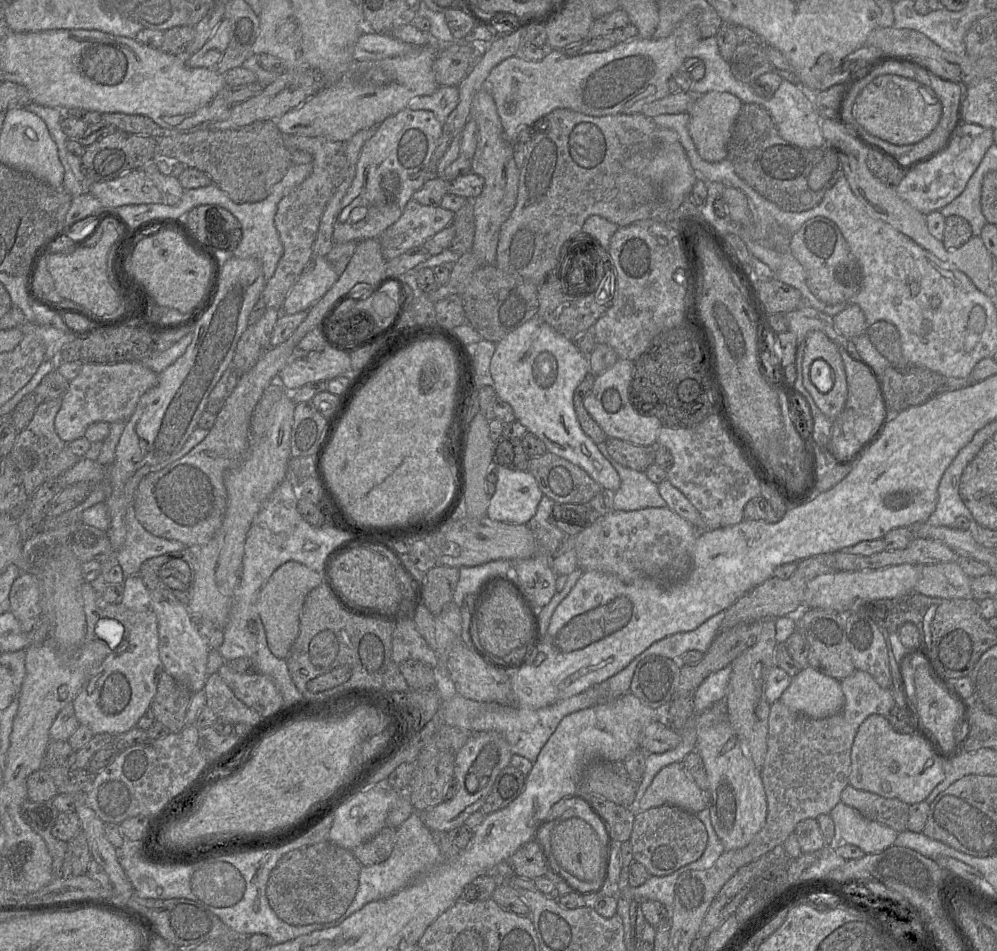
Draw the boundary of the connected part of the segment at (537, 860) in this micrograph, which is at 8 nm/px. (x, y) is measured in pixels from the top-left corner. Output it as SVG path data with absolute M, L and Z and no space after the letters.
M533 840L521 846L508 860L515 876L534 880L544 876L547 868L538 844Z

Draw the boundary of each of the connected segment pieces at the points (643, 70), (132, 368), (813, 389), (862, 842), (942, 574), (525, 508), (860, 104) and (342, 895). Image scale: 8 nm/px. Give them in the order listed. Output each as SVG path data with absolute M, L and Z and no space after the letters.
M694 9L680 22L675 30L663 39L643 39L617 43L602 52L569 56L562 50L548 49L545 57L538 62L526 61L517 56L509 57L496 65L486 79L491 92L504 135L511 145L523 143L530 137L533 128L539 129L538 122L558 108L569 109L589 116L601 117L615 114L641 114L645 105L670 94L668 80L678 71L689 52L701 41L698 28L699 9Z
M139 362L83 364L79 375L69 382L55 416L54 428L65 442L84 437L87 427L96 422L127 422L140 398L158 381L158 374Z
M819 330L811 331L805 338L802 362L803 384L813 397L820 411L834 421L843 411L847 397L847 379L844 364L837 344Z
M841 801L829 815L835 826L834 844L851 844L865 854L880 853L894 845L898 834L895 830L865 818L858 810Z
M954 562L923 565L915 592L943 599L973 599L971 578Z
M497 467L496 490L489 501L487 517L507 524L527 524L543 497L529 471Z
M881 75L861 90L852 115L868 134L891 144L909 145L923 140L936 128L942 116L942 104L930 86L895 75Z
M331 842L303 847L283 856L271 871L266 897L276 915L285 923L301 926L339 919L353 901L362 866L351 850Z

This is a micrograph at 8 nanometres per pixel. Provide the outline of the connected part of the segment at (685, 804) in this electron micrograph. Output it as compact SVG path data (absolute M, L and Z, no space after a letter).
M682 763L663 767L639 803L640 811L672 805L697 814L706 808L705 793L685 771Z

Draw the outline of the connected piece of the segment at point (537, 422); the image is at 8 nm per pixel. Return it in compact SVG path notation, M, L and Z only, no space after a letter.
M535 316L496 343L490 373L497 397L513 408L516 420L542 440L549 452L582 468L603 491L615 492L620 487L620 477L597 445L582 430L573 404L575 389L590 372L587 357L579 351L574 341L565 338L539 316Z

